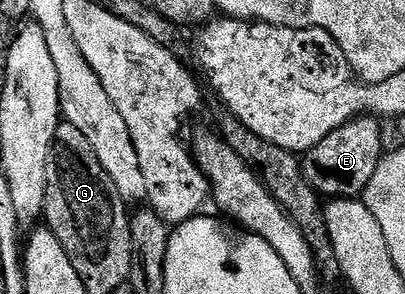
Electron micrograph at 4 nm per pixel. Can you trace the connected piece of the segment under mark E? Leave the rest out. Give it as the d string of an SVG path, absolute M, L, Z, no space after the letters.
M359 116L333 134L321 138L321 142L317 142L317 146L313 146L301 160L311 189L323 198L355 198L362 195L385 155L380 124L376 117Z

